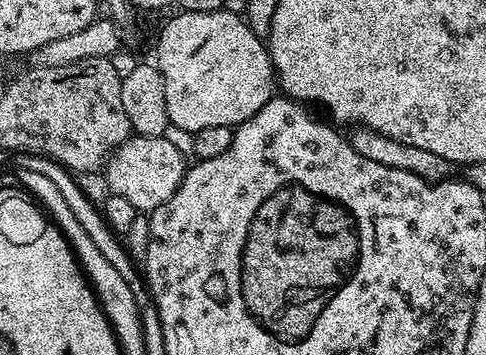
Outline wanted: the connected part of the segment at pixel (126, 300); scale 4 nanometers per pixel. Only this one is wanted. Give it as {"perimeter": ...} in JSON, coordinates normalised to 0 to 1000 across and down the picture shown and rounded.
{"perimeter":[[[53,476],[41,479],[39,504],[58,527],[53,535],[84,575],[86,592],[109,620],[115,639],[130,656],[130,670],[138,676],[156,730],[163,735],[163,752],[171,761],[171,775],[187,803],[187,823],[195,831],[195,845],[204,851],[204,868],[220,896],[220,910],[237,949],[286,949],[296,955],[292,938],[290,887],[284,876],[280,839],[263,794],[233,758],[230,741],[222,738],[214,718],[191,690],[189,670],[167,645],[167,631],[150,611],[148,592],[140,572],[126,555],[123,535],[99,501],[80,487],[60,485]]]}

